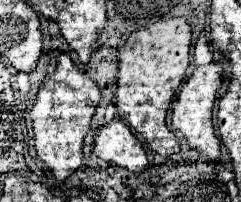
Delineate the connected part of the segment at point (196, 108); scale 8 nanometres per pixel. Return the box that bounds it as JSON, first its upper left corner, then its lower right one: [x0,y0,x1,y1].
[171,62,223,160]

